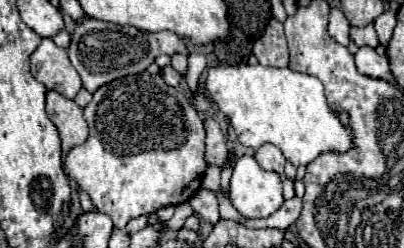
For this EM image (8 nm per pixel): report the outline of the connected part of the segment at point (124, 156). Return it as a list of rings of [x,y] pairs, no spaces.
[[[143,71],[143,73],[137,73],[137,75],[127,75],[127,77],[121,77],[121,79],[115,79],[107,85],[99,87],[93,93],[91,103],[83,109],[83,113],[85,113],[85,121],[89,125],[89,137],[83,145],[77,145],[67,153],[63,167],[65,167],[65,173],[79,185],[79,189],[83,189],[91,197],[97,211],[111,217],[115,227],[123,229],[131,219],[135,219],[139,215],[149,215],[149,213],[155,213],[157,209],[161,209],[165,205],[179,205],[183,201],[189,201],[195,195],[195,191],[201,187],[201,177],[207,169],[207,165],[205,165],[205,127],[203,127],[203,121],[197,115],[193,103],[187,101],[187,97],[179,89],[167,85],[161,75],[151,75],[149,71]]]

